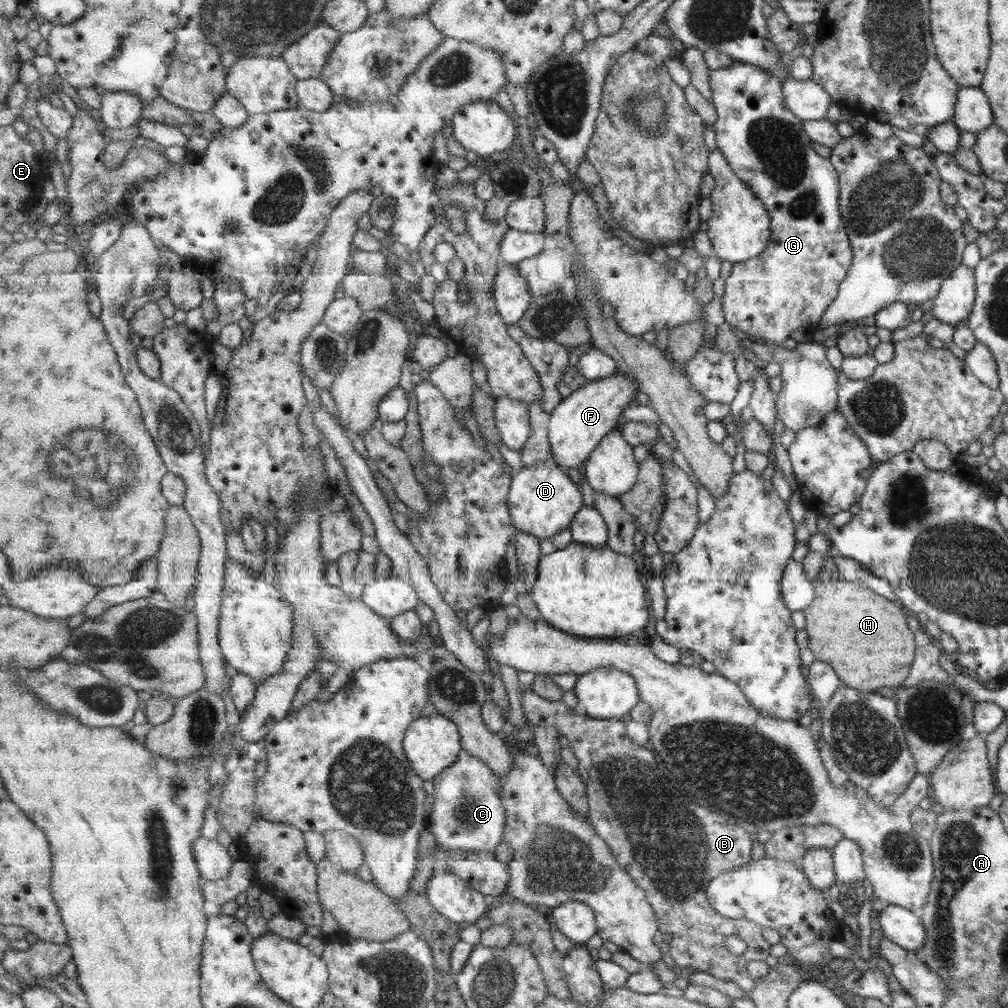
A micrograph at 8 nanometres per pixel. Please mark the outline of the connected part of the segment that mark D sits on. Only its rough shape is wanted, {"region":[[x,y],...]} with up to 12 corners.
{"region":[[553,459],[513,476],[519,532],[546,539],[569,529],[590,501]]}

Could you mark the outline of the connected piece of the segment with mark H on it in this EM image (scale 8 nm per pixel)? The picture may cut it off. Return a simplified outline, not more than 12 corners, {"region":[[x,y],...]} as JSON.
{"region":[[813,582],[807,649],[845,687],[899,687],[906,611],[863,583]]}

